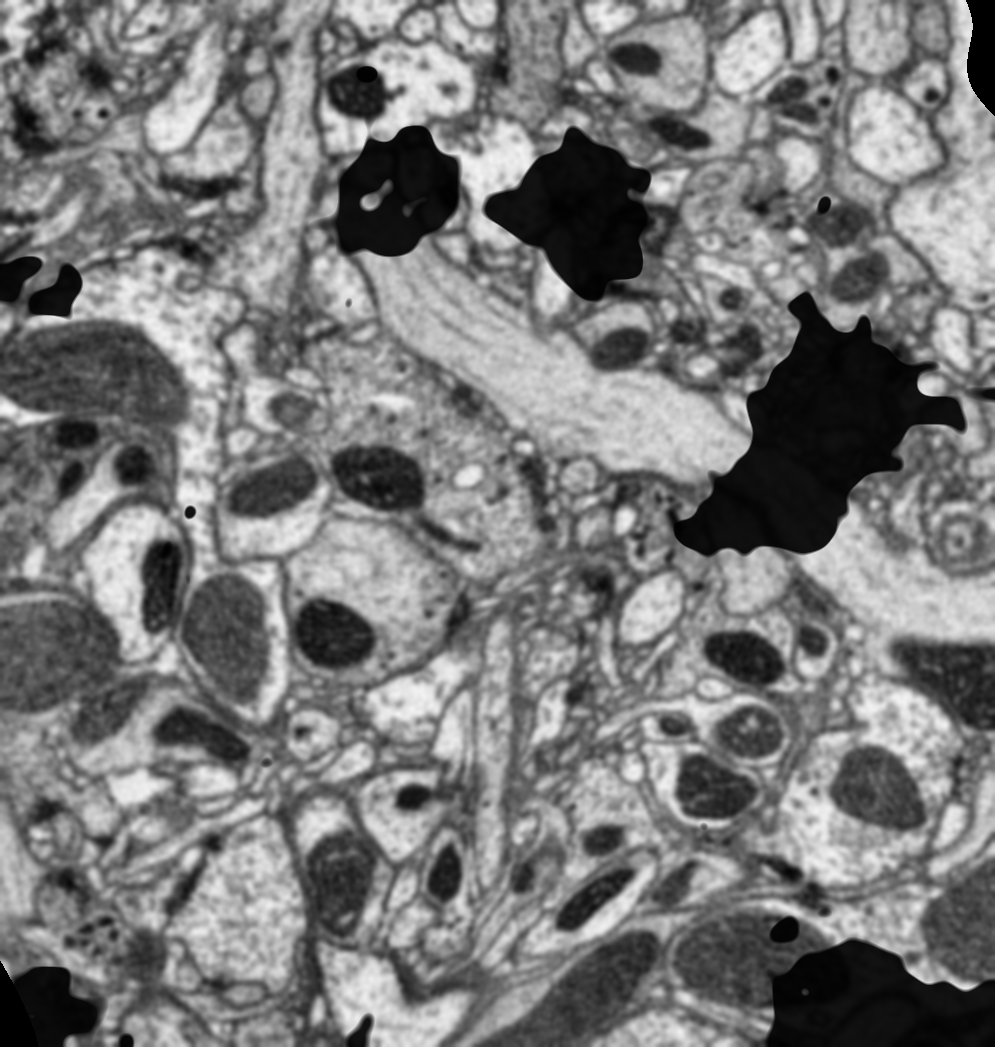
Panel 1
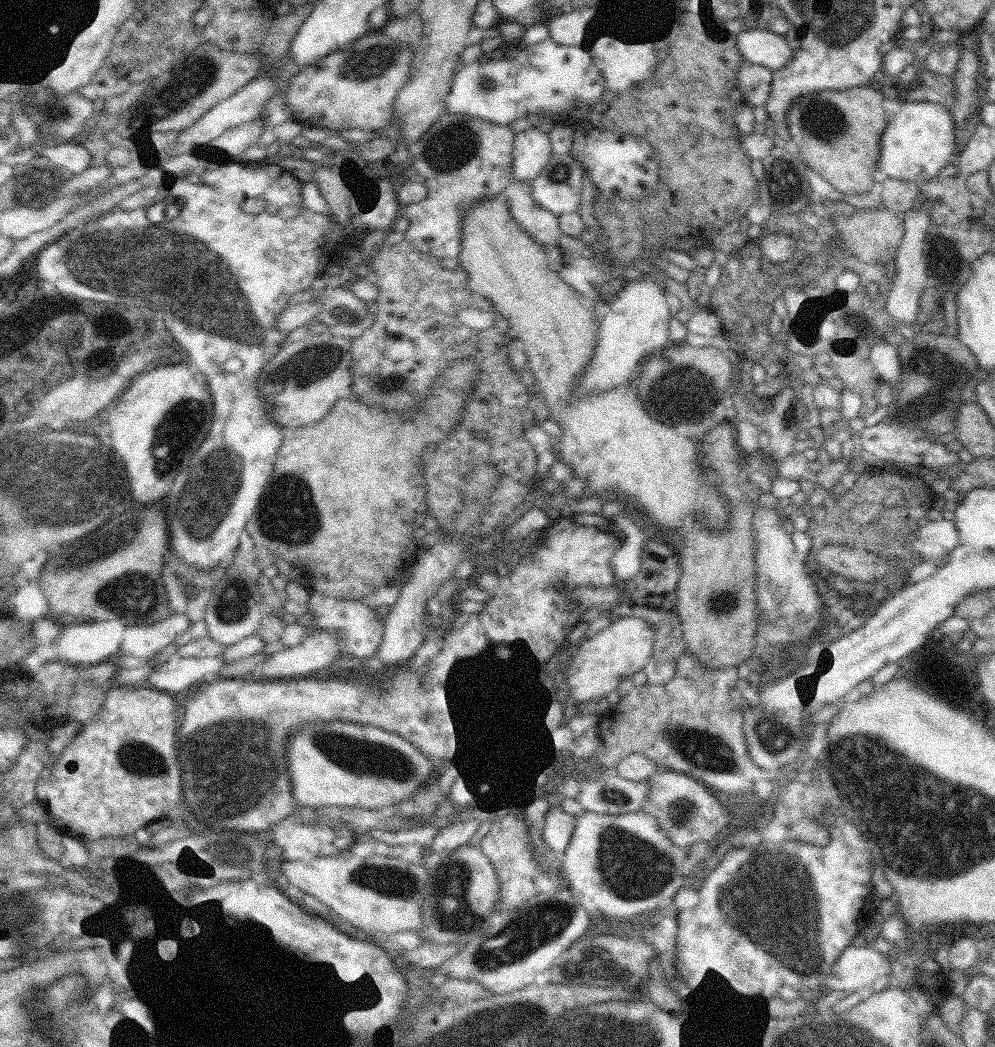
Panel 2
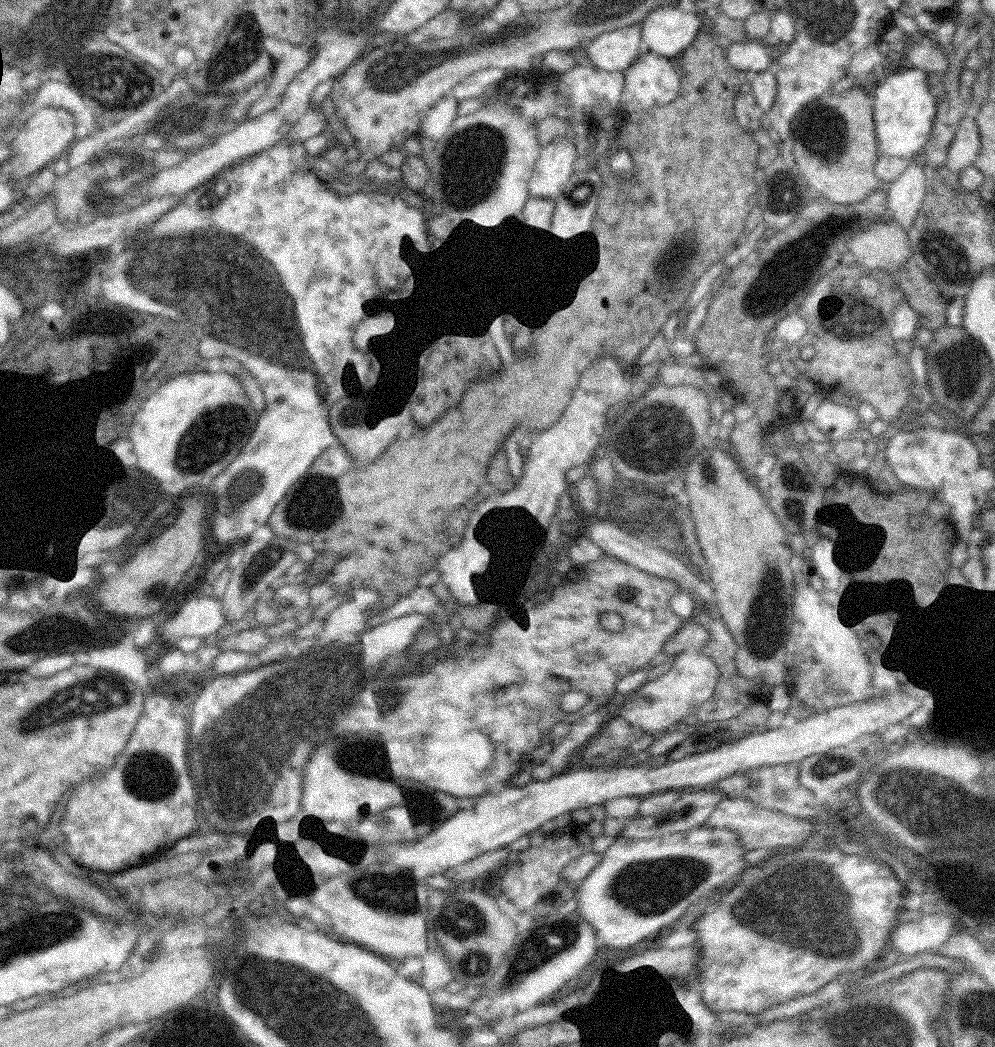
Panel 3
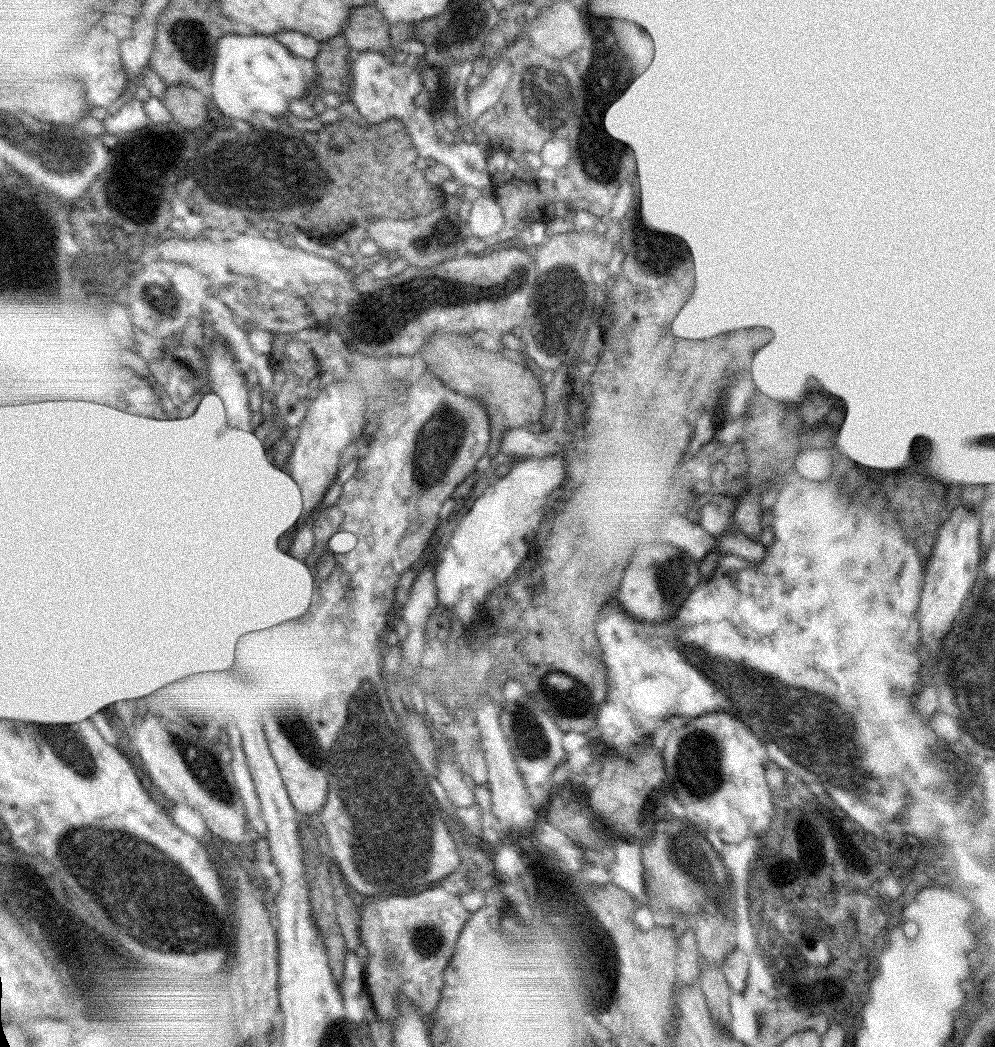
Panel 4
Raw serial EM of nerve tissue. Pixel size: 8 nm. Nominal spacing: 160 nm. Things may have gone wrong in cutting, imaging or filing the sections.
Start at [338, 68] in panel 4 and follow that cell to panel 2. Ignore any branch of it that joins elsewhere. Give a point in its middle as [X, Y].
[983, 473]

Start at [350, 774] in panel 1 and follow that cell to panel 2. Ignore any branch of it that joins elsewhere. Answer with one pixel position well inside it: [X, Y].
[320, 650]

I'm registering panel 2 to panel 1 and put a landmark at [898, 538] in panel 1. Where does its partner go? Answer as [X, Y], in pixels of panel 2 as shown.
[872, 655]

